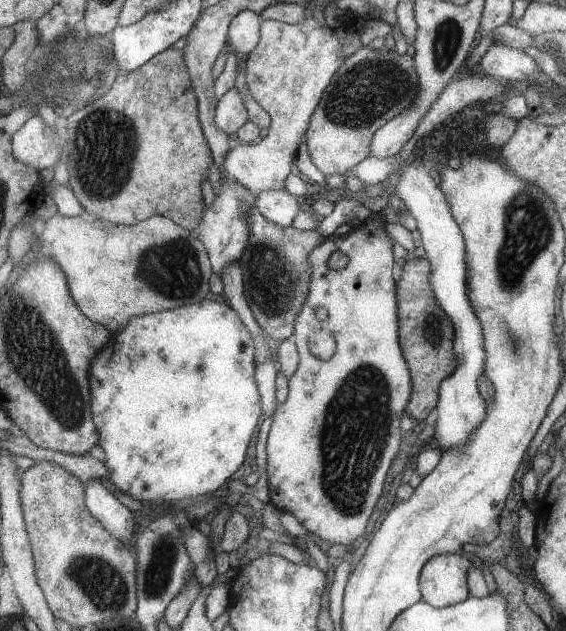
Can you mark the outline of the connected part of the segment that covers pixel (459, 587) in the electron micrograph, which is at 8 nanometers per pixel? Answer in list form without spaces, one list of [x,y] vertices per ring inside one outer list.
[[[458,553],[431,556],[420,572],[421,600],[434,608],[442,608],[468,599],[470,564]]]

